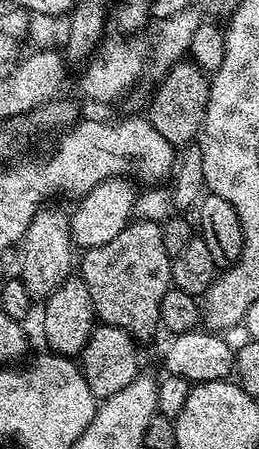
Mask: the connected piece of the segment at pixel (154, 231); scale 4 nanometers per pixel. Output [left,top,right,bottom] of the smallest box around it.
[78,219,172,342]

